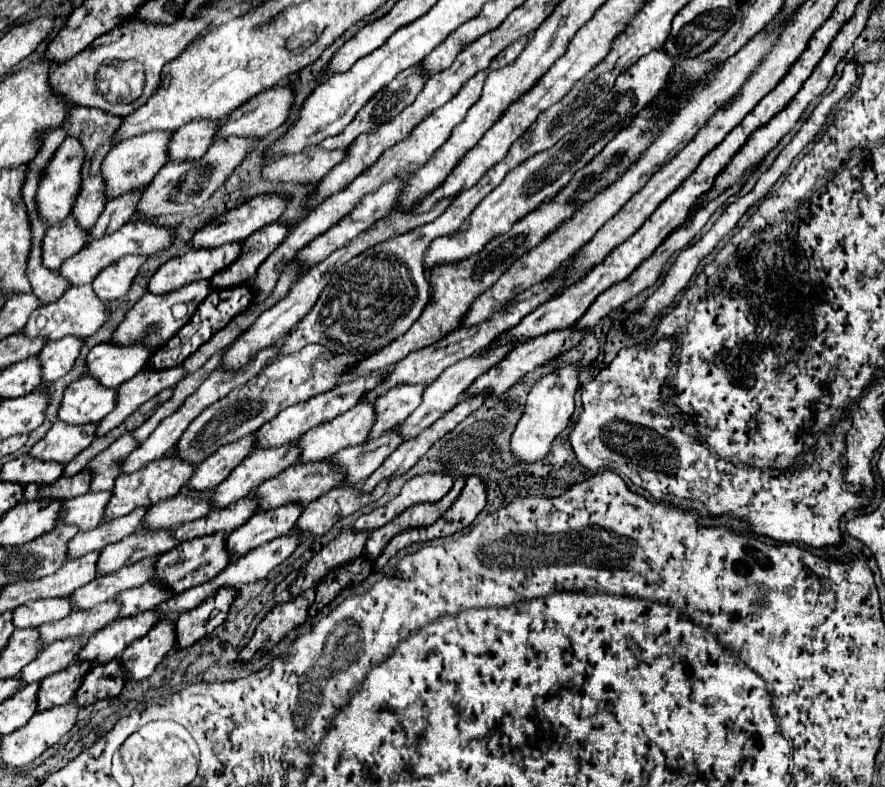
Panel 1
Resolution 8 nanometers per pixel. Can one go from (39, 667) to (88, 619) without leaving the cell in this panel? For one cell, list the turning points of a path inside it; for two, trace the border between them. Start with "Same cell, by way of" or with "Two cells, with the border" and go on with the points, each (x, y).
Two cells, with the border (43, 647), (52, 645), (54, 642), (57, 642), (58, 640), (67, 640), (68, 638), (81, 637), (84, 638), (84, 640)

